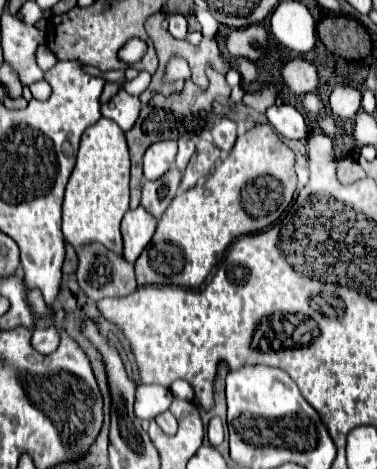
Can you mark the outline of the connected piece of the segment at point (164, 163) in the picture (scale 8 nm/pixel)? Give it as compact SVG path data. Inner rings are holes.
M165 139L152 143L144 153L144 177L146 179L158 179L172 167L176 157L176 141Z

